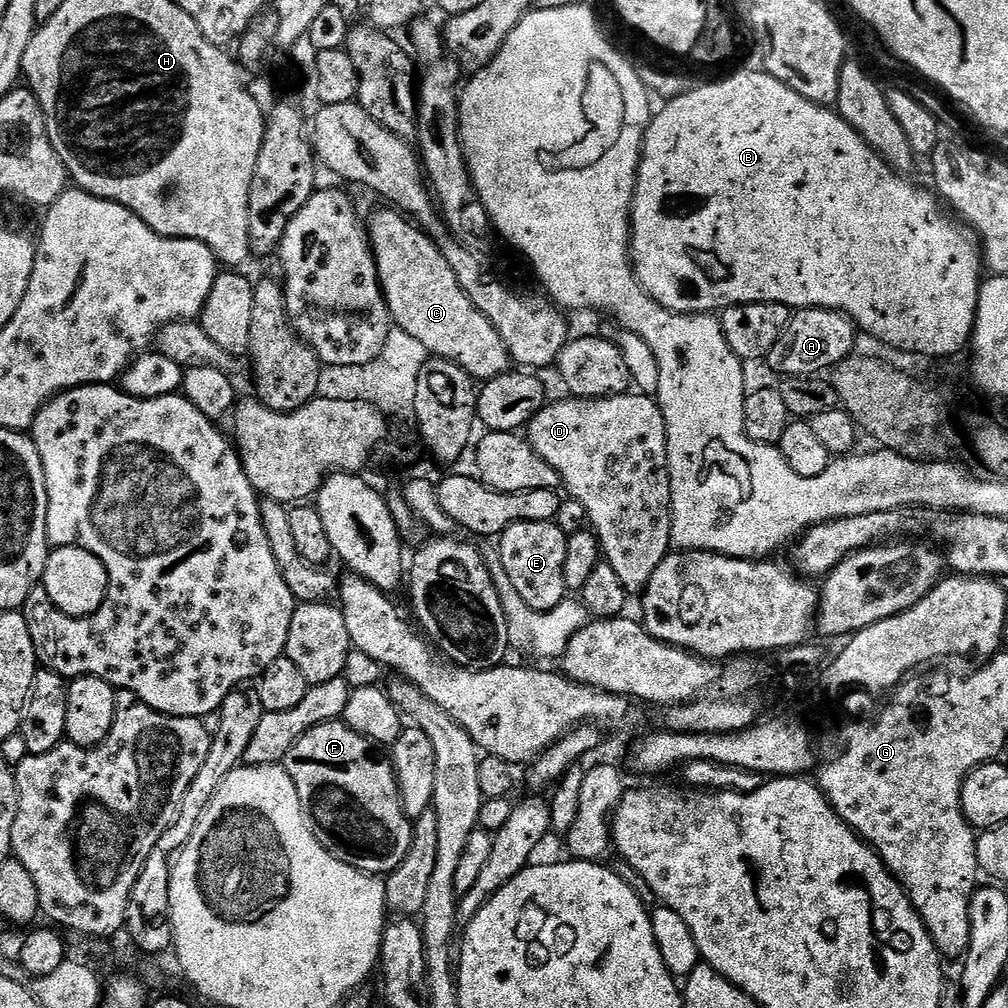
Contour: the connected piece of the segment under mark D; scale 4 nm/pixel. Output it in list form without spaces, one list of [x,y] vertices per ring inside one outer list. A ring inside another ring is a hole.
[[[632,395],[607,396],[606,398],[598,398],[597,400],[563,398],[564,400],[558,401],[557,404],[552,404],[552,402],[545,403],[540,413],[526,425],[526,439],[539,456],[546,458],[546,462],[550,462],[550,466],[554,466],[554,470],[558,470],[563,491],[571,499],[582,502],[582,506],[586,506],[588,524],[591,531],[596,534],[596,541],[600,543],[600,555],[603,563],[613,568],[614,574],[618,574],[622,586],[629,594],[640,594],[643,593],[645,586],[650,582],[654,570],[658,570],[658,566],[662,566],[662,562],[669,556],[670,549],[672,548],[672,487],[670,486],[670,478],[668,477],[666,422],[664,421],[664,415],[659,403],[651,395],[648,395],[649,397]]]

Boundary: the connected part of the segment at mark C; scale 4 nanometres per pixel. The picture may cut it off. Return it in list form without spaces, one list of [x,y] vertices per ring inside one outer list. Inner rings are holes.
[[[388,206],[373,214],[372,221],[367,221],[366,231],[393,325],[406,330],[411,337],[418,338],[433,357],[448,360],[466,369],[477,382],[493,380],[498,374],[509,371],[510,357],[502,338],[498,338],[498,330],[494,330],[486,314],[482,314],[482,310],[478,310],[478,306],[466,298],[462,286],[458,286],[458,278],[454,278],[454,270],[450,270],[450,262],[442,258],[442,250],[438,250],[427,232],[417,227],[403,212]]]

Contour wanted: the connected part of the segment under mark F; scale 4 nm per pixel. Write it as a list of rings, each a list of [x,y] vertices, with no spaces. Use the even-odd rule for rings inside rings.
[[[343,719],[331,720],[314,726],[290,750],[283,760],[283,766],[290,774],[302,802],[302,810],[314,838],[322,842],[334,858],[368,872],[371,876],[387,877],[406,858],[412,841],[413,821],[409,820],[400,801],[396,771],[389,753],[381,750],[373,740],[350,730]]]

